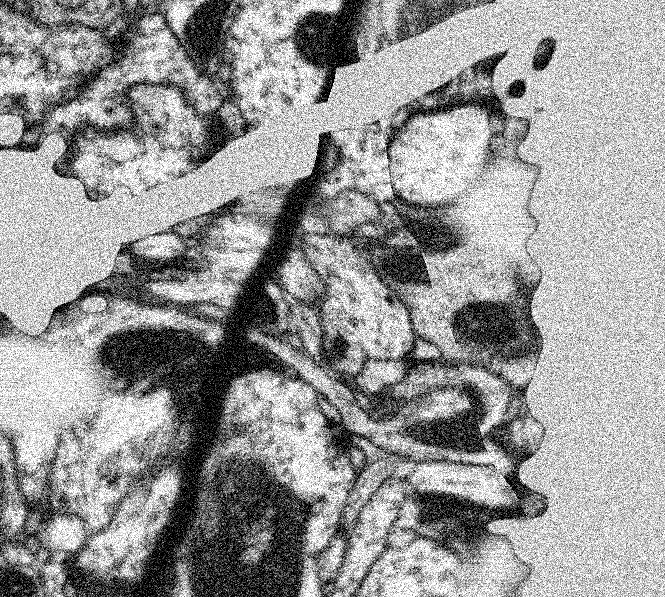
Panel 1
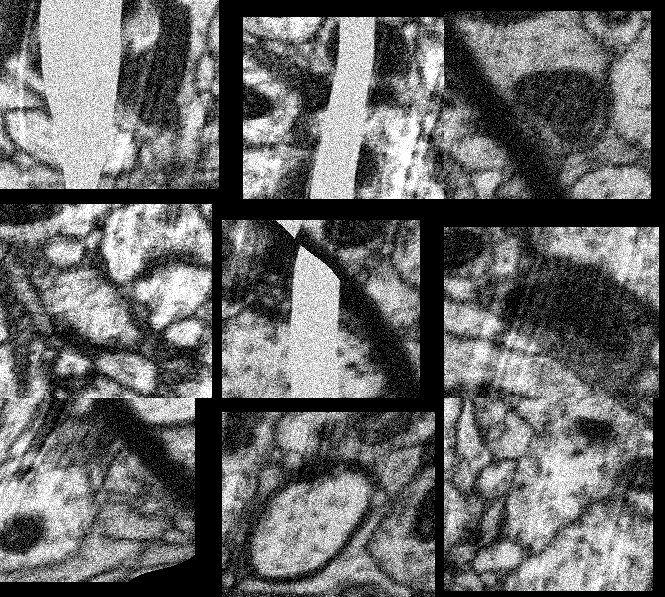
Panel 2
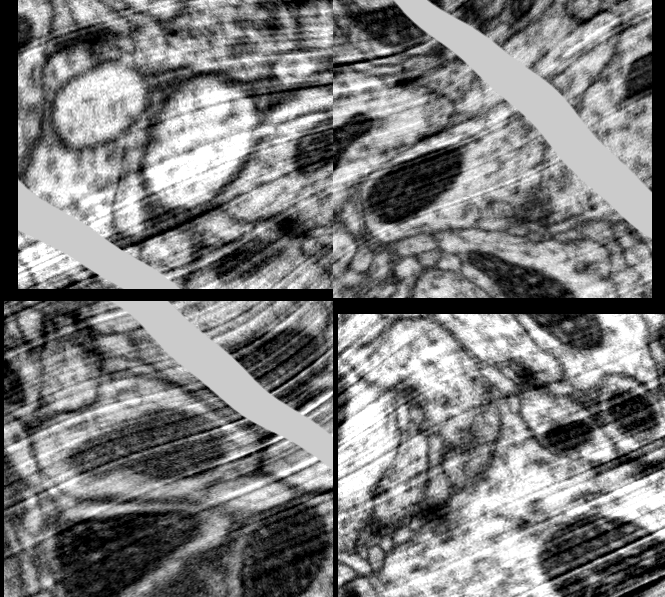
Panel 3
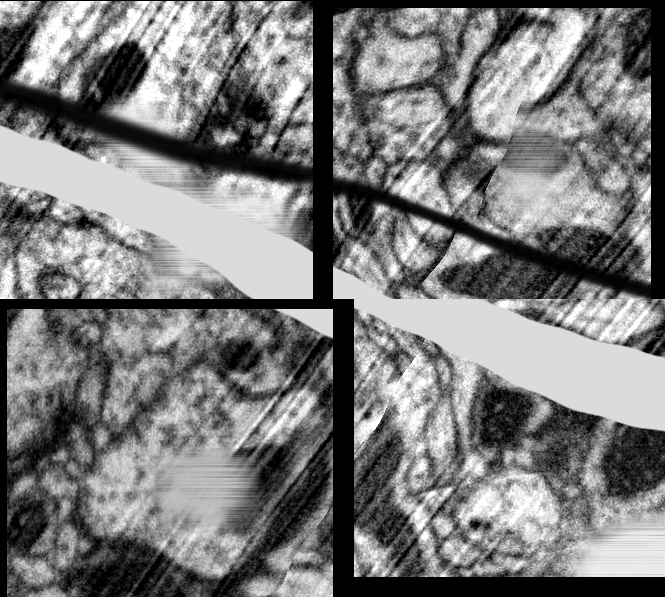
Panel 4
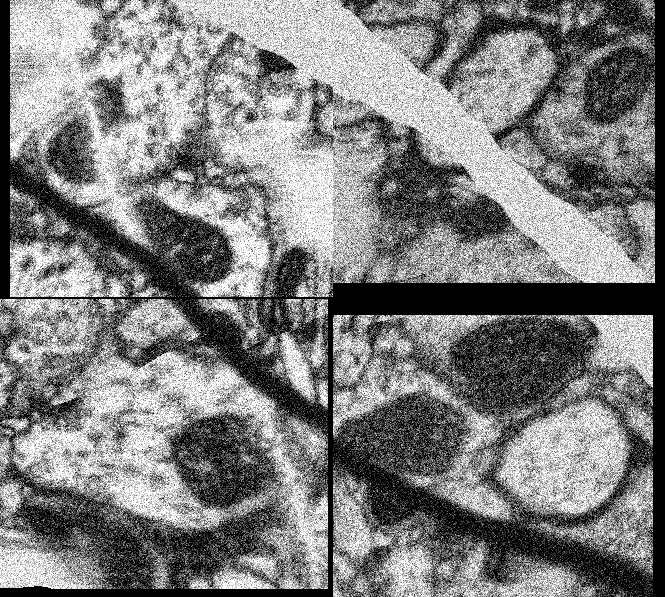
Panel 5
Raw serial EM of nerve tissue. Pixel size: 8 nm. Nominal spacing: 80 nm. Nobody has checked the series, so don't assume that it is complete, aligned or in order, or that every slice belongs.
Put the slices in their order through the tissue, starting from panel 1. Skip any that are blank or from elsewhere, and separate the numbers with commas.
1, 2, 4, 5, 3

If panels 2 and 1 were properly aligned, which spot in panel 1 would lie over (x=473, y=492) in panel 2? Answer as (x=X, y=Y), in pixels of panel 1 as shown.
(x=19, y=452)

